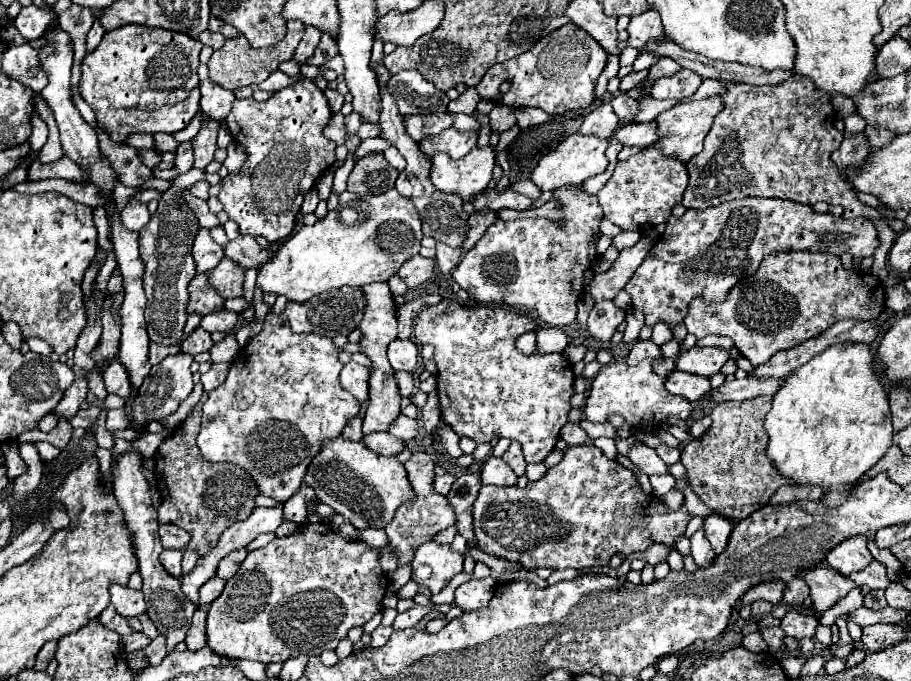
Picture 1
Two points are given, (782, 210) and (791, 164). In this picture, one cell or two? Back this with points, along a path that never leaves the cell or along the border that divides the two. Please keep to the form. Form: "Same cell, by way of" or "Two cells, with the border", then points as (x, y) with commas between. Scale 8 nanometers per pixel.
Two cells, with the border (703, 210), (724, 204), (726, 201), (748, 197), (778, 198), (813, 206)

